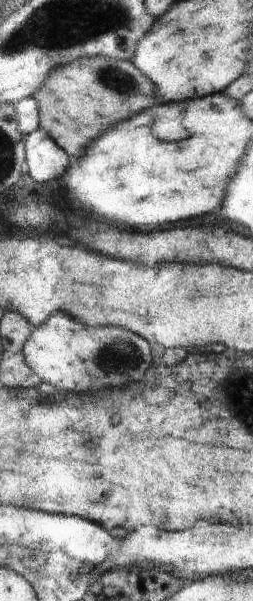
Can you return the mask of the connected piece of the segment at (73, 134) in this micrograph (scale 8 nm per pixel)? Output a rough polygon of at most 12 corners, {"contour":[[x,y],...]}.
{"contour":[[78,57],[35,95],[74,159],[161,104],[132,62]]}

